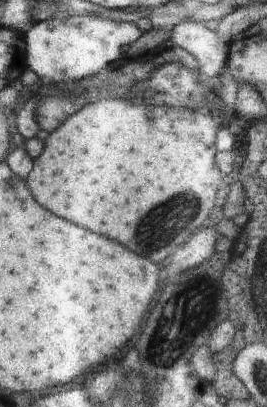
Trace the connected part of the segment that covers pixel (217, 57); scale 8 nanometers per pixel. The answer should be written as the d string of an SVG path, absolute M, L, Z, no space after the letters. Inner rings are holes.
M184 21L172 28L169 41L193 55L194 59L200 63L201 75L204 75L204 79L214 86L214 81L222 75L226 55L228 55L228 47L226 47L226 42L222 41L222 37L210 31L210 28L202 23Z

